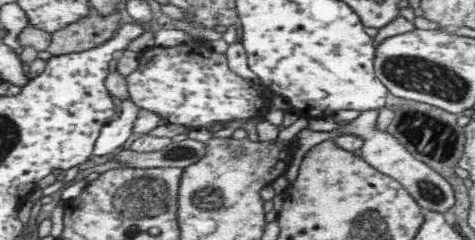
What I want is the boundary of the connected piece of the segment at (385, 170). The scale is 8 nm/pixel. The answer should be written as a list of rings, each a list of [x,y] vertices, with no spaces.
[[[377,109],[361,112],[356,119],[345,125],[339,125],[335,130],[330,132],[313,131],[310,128],[300,130],[296,135],[298,137],[298,148],[285,172],[289,183],[295,182],[301,162],[305,154],[312,147],[329,139],[334,140],[342,135],[354,134],[354,136],[360,136],[360,138],[364,140],[364,144],[360,147],[362,158],[366,160],[370,166],[376,168],[378,172],[382,172],[382,174],[386,174],[386,176],[390,176],[391,179],[399,182],[408,191],[408,194],[416,199],[418,205],[420,205],[425,212],[443,212],[450,210],[450,207],[454,206],[456,202],[452,185],[432,167],[429,167],[421,160],[416,160],[416,158],[408,152],[408,149],[406,149],[403,144],[400,144],[398,139],[390,135],[388,131],[379,130],[376,127],[376,118],[378,117],[379,111],[380,110]]]

